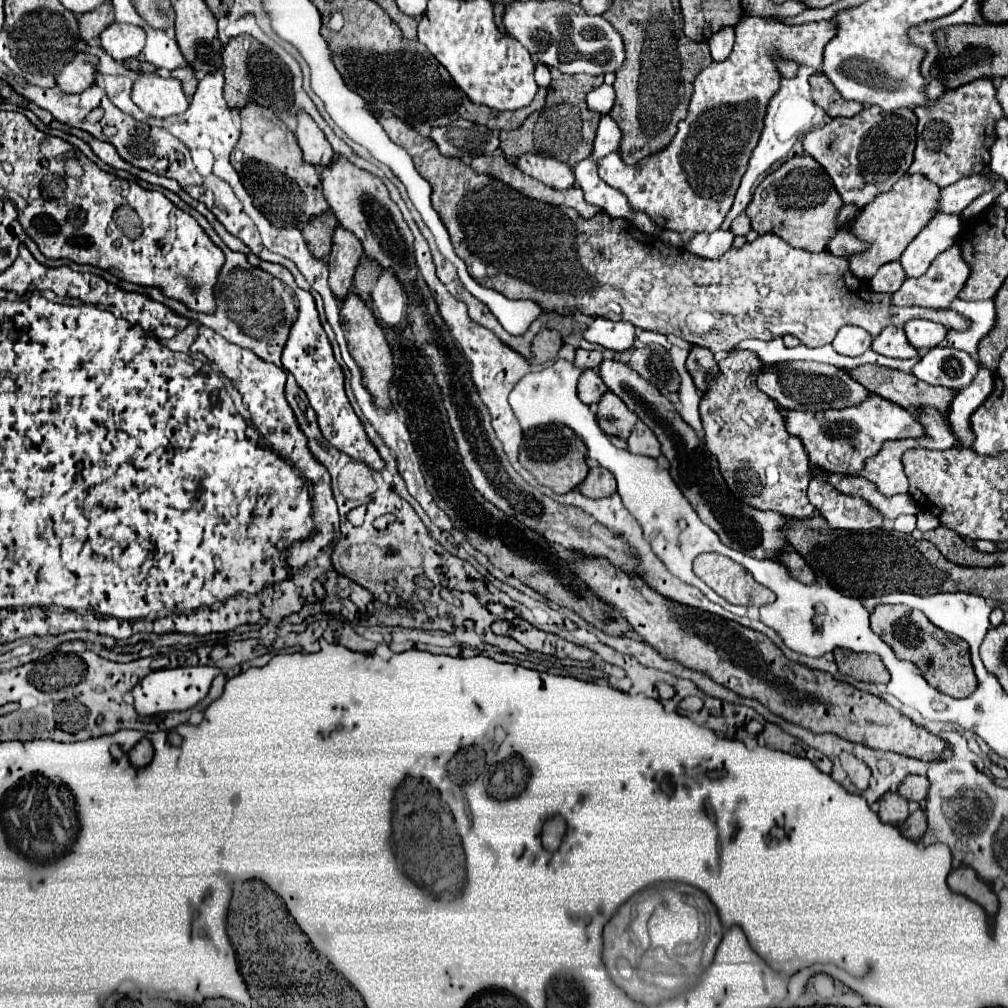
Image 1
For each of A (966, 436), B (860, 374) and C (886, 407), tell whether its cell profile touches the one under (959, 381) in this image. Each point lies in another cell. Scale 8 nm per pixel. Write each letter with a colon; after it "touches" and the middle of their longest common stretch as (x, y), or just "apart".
A: touches (974, 379)
B: touches (932, 385)
C: apart

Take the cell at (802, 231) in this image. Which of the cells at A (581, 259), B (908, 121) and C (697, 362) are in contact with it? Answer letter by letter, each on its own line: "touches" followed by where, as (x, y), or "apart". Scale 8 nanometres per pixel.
A: touches (791, 245)
B: touches (827, 174)
C: apart

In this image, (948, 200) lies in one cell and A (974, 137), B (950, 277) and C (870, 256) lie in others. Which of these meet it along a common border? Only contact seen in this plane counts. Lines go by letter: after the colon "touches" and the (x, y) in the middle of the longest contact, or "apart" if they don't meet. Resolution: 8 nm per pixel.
A: touches (964, 177)
B: apart
C: touches (938, 200)

